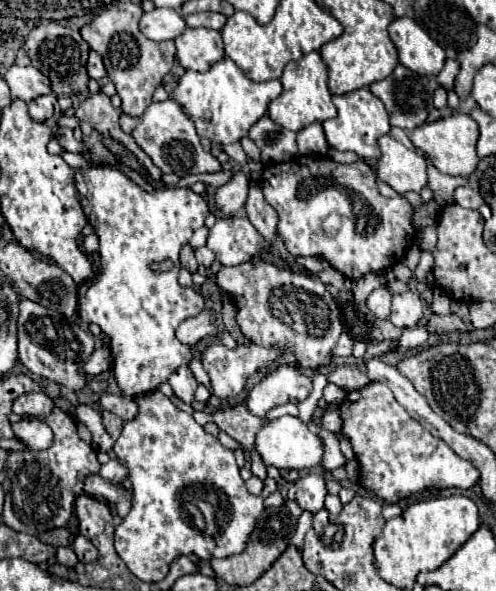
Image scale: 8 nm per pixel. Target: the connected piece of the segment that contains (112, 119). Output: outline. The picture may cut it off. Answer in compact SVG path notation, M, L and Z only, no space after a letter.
M97 93L97 95L91 95L87 97L79 107L77 107L77 113L75 117L81 119L81 121L87 121L95 131L99 131L101 135L109 135L113 137L115 141L121 141L149 171L149 175L155 179L155 181L161 181L163 173L151 163L151 159L145 155L145 151L133 141L131 135L123 133L121 127L119 127L119 111L111 105L109 97L103 95L103 93Z

